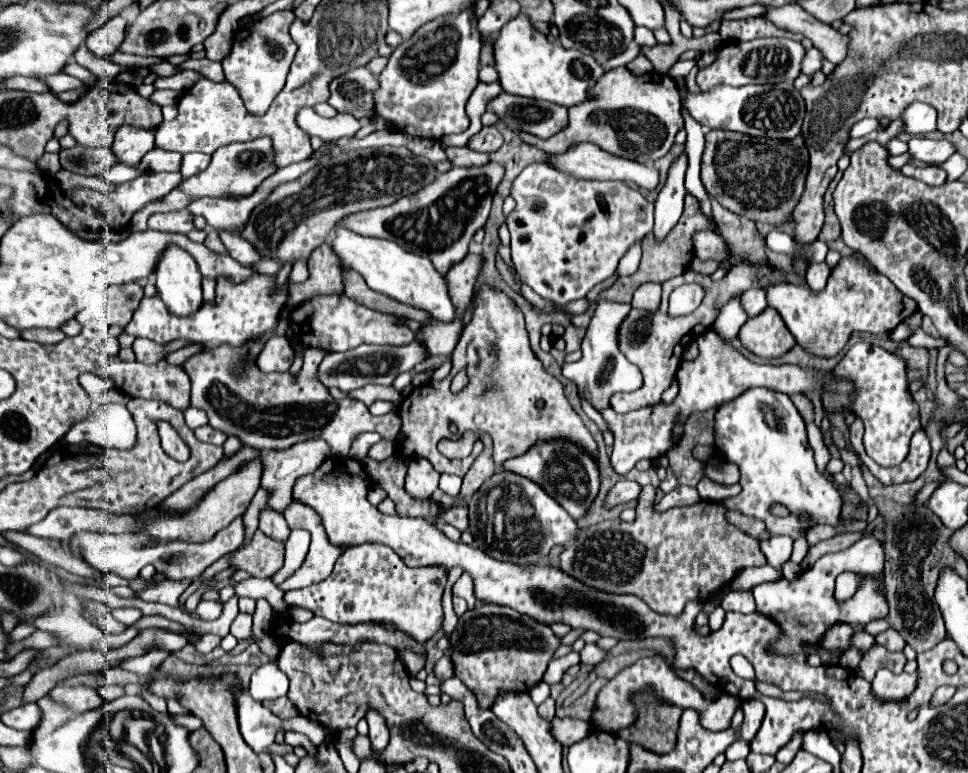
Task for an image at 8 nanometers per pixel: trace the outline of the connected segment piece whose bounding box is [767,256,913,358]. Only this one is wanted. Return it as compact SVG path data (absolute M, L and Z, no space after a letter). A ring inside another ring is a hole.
M845 256L839 260L839 264L833 268L833 274L829 274L827 286L821 292L811 290L807 284L799 286L783 282L767 290L767 300L769 306L781 314L797 344L805 352L819 358L837 356L855 330L865 330L869 334L889 334L897 324L913 314L911 300L903 296L895 284L887 280L887 276L869 270L855 256ZM907 304L907 316L901 316Z

